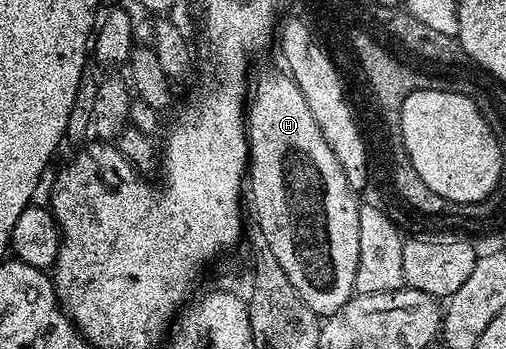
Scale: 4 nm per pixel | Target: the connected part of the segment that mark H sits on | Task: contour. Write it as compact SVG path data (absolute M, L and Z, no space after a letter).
M280 71L261 72L257 76L257 81L254 84L252 81L251 84L251 95L247 100L247 135L249 138L247 189L249 188L250 194L253 195L253 212L257 215L256 227L260 228L265 244L271 250L271 254L275 254L279 266L283 266L283 274L287 274L287 278L291 278L291 286L295 286L299 298L303 298L303 302L312 312L316 312L318 317L328 318L355 295L355 270L359 266L359 214L361 209L359 200L353 197L356 196L354 189L349 187L347 178L343 174L331 146L327 146L327 138L323 138L323 130L319 130L319 126L315 122L315 114L311 112L311 106L307 106L307 98L303 98L299 86L288 71Z

